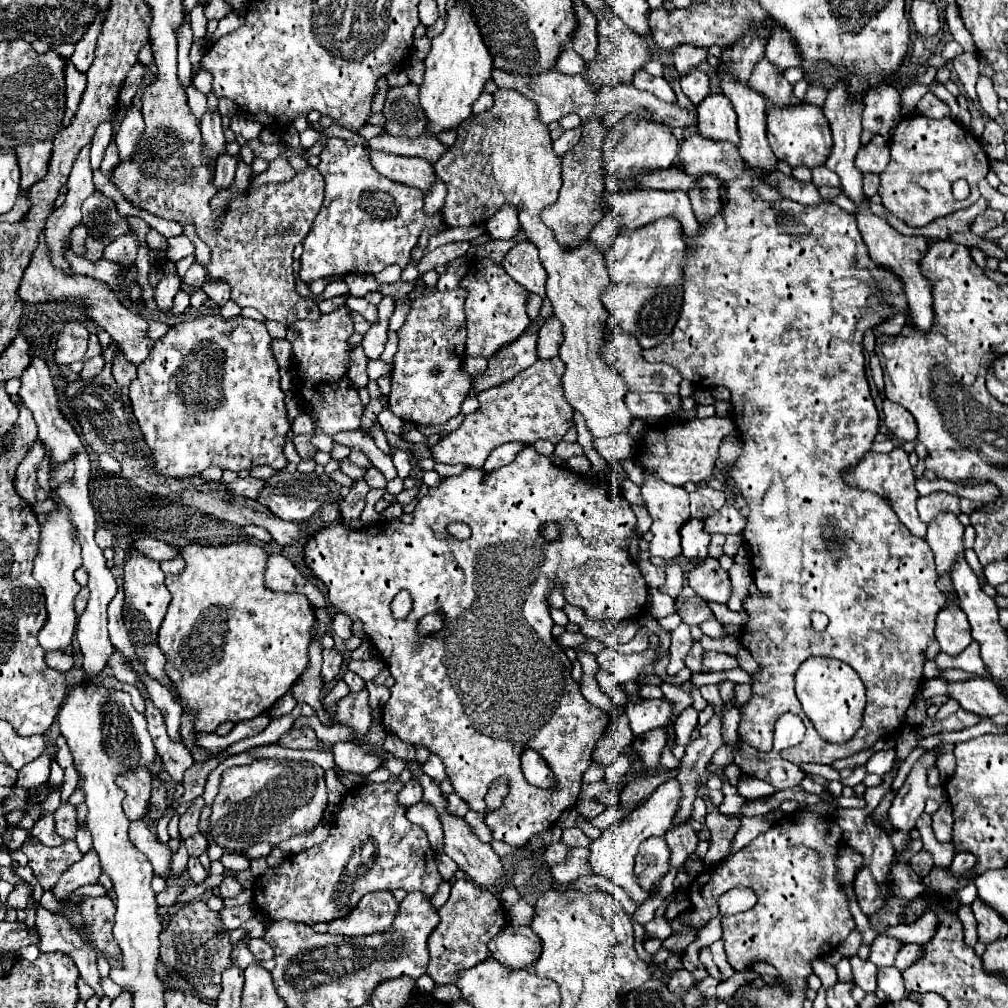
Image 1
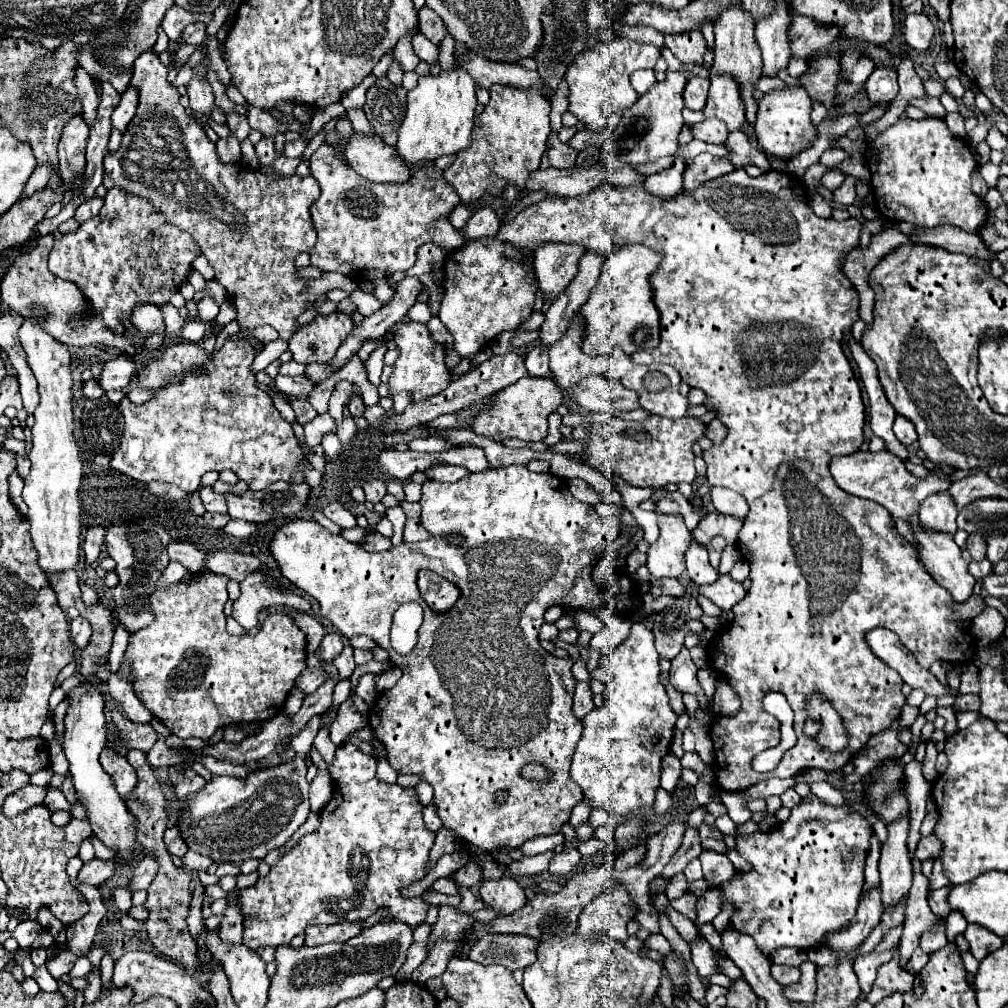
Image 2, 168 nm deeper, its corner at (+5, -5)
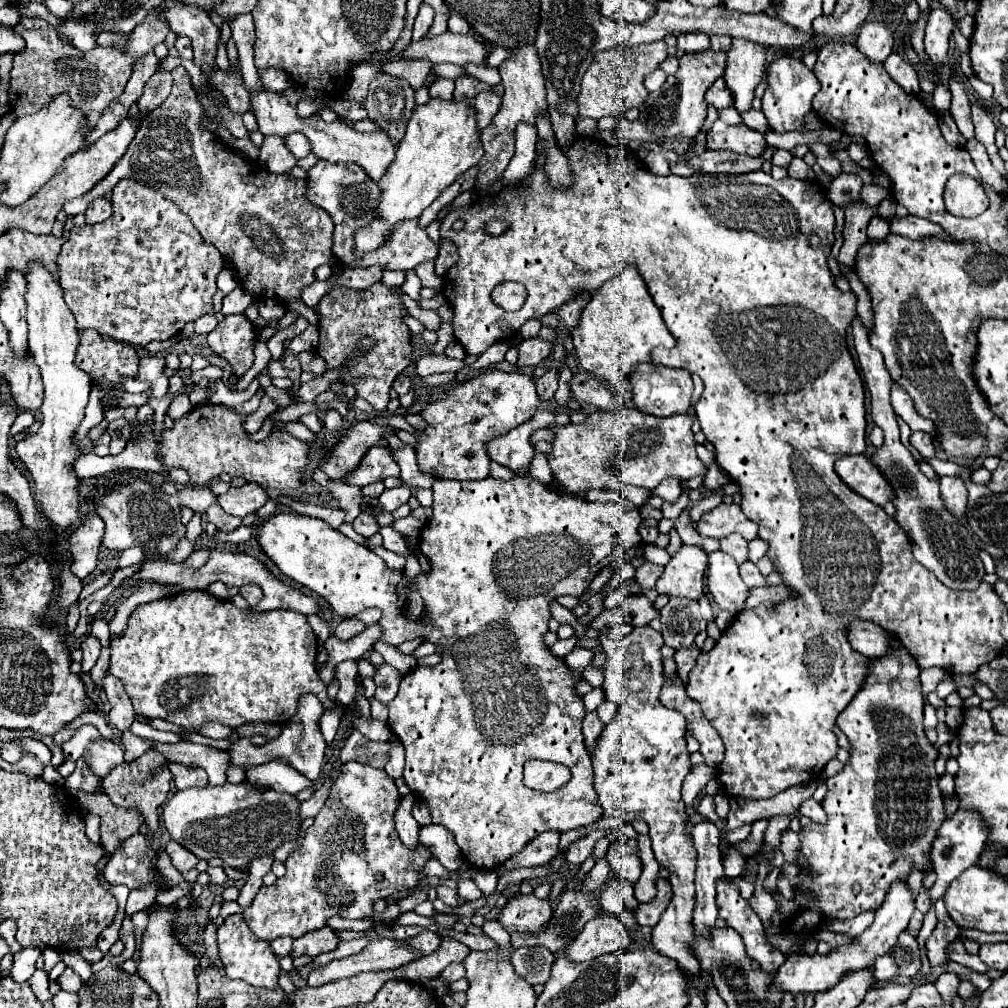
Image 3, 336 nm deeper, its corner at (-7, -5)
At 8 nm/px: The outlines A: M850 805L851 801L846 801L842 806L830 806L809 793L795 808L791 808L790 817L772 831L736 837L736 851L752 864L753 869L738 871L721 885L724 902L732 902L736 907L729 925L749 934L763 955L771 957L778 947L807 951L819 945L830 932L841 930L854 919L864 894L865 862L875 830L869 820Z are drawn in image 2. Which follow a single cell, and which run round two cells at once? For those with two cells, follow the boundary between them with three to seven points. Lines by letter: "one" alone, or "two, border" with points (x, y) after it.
A: one

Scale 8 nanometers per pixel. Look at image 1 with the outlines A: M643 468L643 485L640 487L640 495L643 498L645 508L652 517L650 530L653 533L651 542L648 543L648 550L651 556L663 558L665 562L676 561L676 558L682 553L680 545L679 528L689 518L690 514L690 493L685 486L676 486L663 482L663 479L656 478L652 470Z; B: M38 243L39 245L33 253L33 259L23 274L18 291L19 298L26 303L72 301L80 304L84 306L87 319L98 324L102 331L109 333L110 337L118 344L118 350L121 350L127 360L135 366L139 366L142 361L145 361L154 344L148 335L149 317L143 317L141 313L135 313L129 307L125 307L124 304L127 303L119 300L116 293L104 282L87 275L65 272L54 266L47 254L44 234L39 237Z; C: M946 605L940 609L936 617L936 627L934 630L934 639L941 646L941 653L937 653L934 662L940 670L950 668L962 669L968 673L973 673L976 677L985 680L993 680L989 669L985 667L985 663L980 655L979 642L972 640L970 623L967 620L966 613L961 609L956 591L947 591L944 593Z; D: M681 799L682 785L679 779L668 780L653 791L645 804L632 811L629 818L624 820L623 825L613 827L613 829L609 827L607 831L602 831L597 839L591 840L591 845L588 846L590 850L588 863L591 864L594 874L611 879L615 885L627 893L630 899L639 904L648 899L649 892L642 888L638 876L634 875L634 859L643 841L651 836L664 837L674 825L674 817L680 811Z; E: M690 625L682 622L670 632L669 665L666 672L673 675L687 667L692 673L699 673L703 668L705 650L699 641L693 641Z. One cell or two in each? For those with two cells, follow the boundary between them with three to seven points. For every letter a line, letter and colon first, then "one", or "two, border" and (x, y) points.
A: one
B: one
C: two, border (972, 640), (956, 655), (941, 652)
D: one
E: two, border (694, 641), (683, 660), (686, 666)

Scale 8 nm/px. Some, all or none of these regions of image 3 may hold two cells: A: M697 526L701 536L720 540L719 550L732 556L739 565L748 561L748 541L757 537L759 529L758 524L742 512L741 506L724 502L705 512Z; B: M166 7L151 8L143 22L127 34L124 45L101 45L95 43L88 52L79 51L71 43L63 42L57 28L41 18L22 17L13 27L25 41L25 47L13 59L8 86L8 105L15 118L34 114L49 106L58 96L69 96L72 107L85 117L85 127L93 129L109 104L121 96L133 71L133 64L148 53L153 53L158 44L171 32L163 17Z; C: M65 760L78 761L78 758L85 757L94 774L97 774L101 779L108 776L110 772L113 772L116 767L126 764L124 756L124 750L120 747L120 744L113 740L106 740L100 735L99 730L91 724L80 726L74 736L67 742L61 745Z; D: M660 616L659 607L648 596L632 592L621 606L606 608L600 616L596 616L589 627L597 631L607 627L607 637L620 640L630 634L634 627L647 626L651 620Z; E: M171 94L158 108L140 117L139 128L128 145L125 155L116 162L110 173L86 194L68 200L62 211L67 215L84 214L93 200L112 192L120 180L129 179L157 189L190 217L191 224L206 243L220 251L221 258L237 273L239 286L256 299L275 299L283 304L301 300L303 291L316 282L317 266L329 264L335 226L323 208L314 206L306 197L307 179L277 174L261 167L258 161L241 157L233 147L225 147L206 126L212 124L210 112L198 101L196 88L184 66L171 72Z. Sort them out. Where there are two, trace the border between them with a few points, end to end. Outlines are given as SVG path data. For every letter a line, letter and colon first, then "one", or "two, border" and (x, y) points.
A: two, border (719, 539), (736, 532), (747, 541)
B: one
C: one
D: two, border (607, 627), (610, 624), (621, 622), (627, 622), (633, 627)
E: one

